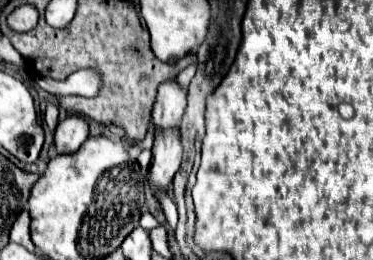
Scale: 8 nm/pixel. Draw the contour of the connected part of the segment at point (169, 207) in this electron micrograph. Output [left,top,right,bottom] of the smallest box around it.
[159,193,177,229]

